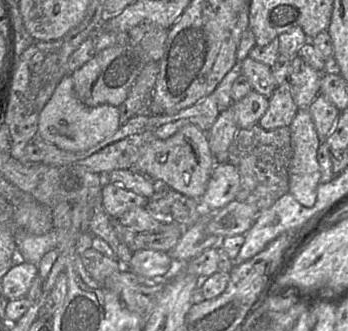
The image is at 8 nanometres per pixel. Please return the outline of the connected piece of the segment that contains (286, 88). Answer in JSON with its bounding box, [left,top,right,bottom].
[258,80,298,130]

